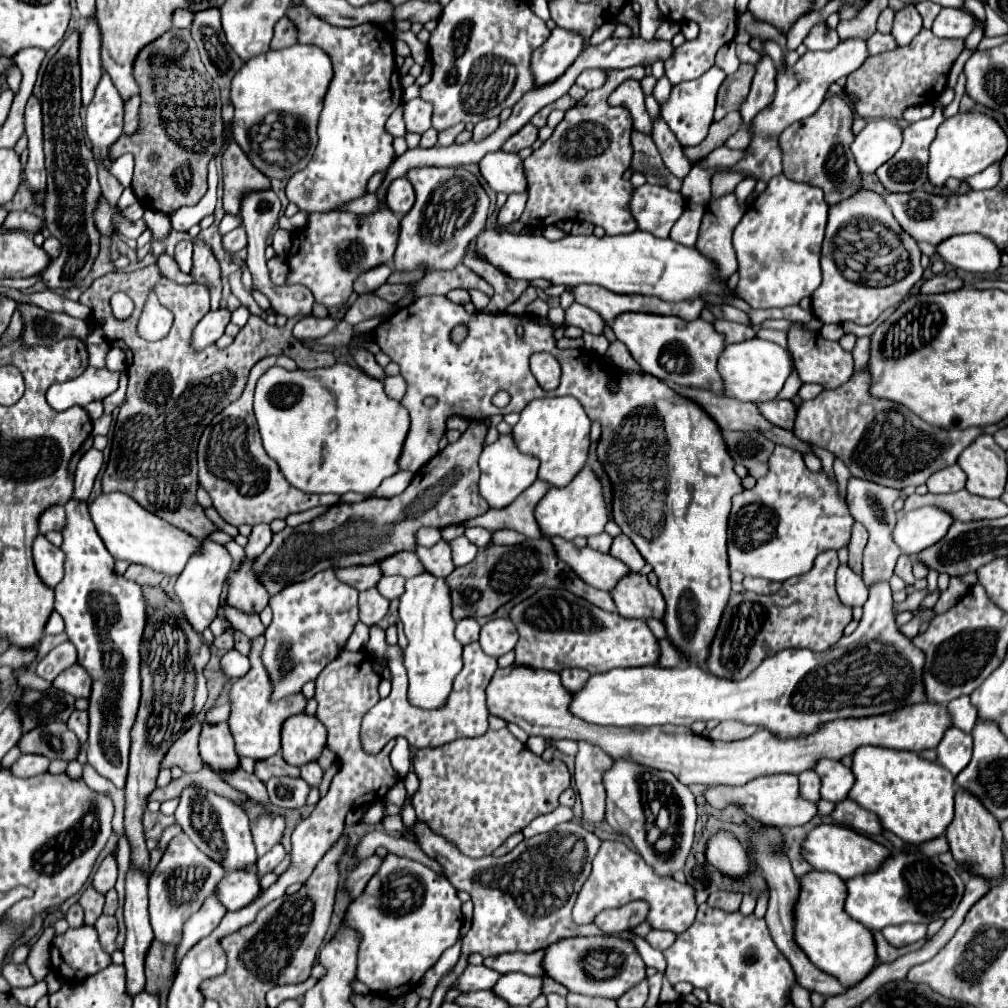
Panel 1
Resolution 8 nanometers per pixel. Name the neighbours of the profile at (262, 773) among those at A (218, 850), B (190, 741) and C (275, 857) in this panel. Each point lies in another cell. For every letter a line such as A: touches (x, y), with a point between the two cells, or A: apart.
A: apart
B: apart
C: apart

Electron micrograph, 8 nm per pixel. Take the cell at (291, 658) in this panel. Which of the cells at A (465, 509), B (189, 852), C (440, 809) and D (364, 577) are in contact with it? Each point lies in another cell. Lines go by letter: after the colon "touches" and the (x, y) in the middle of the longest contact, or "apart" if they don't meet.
A: touches (301, 581)
B: apart
C: apart
D: touches (345, 582)

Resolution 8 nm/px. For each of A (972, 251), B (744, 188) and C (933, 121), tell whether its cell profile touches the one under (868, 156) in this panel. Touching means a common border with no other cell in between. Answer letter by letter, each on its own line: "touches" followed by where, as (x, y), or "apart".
A: apart
B: apart
C: touches (894, 154)

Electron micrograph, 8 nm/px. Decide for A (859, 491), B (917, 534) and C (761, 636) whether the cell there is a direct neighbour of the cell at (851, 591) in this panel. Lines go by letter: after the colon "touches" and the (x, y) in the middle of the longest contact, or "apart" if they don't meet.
A: touches (863, 581)
B: apart
C: touches (837, 591)

